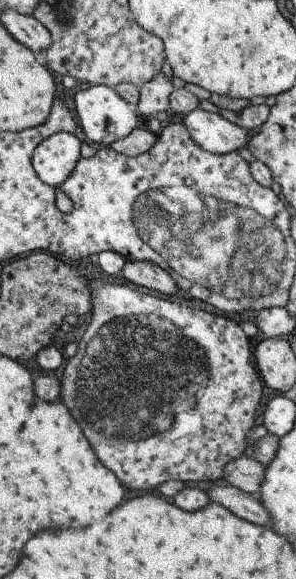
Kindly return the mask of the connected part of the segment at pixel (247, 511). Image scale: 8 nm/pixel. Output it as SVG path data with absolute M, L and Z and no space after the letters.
M216 482L210 484L210 488L206 493L210 498L210 502L224 506L235 516L247 522L259 526L268 526L270 524L269 515L258 495L242 491L229 484L219 485Z

